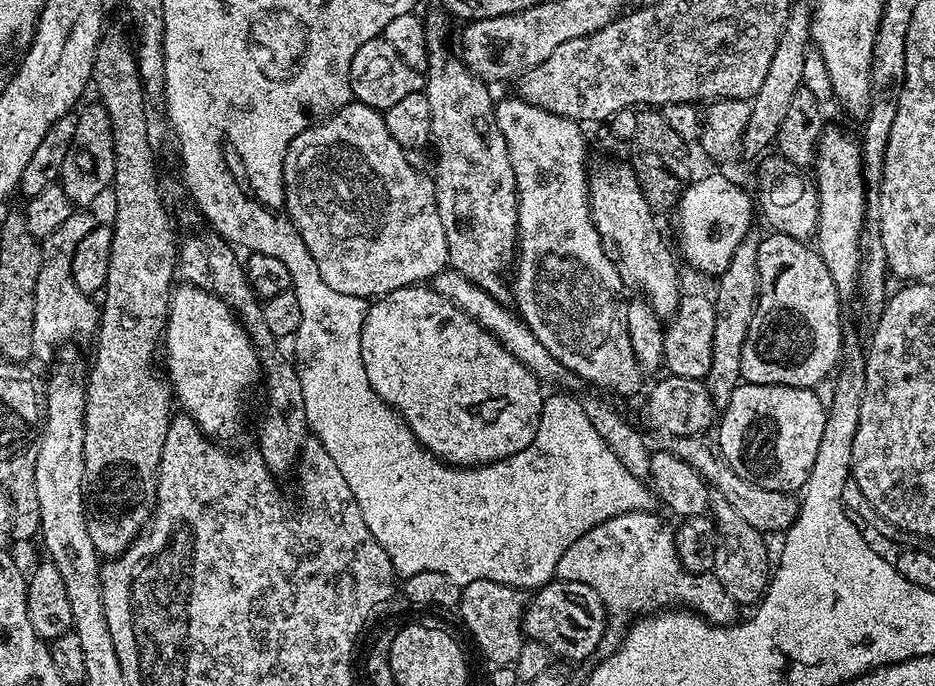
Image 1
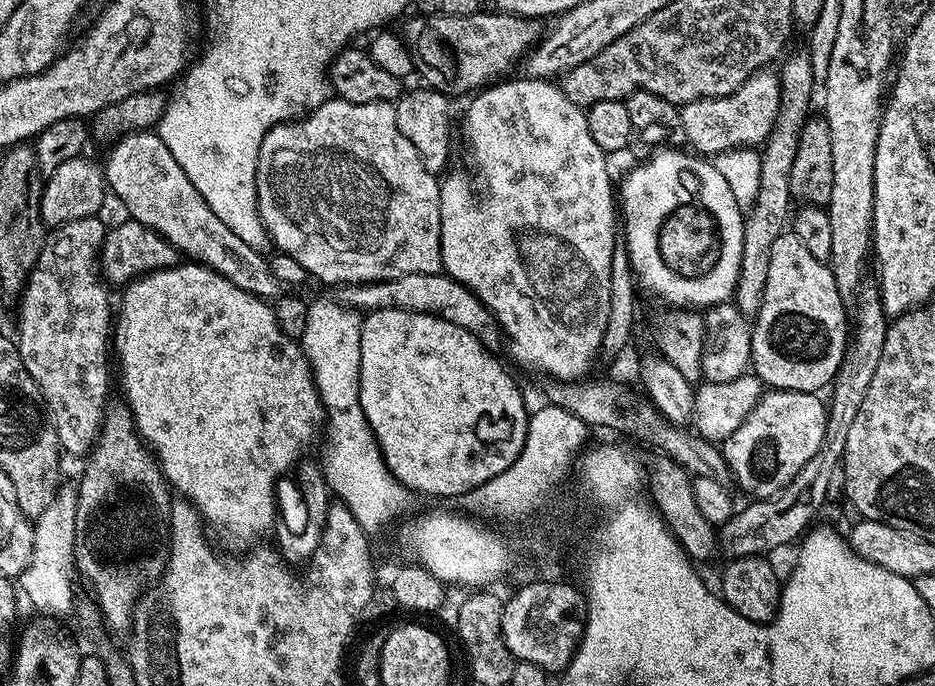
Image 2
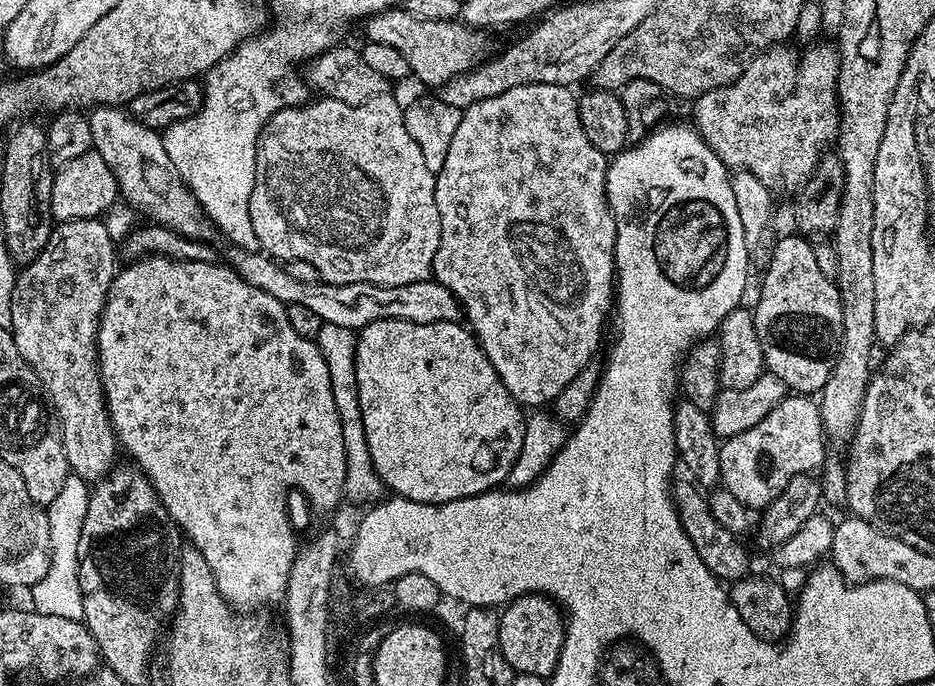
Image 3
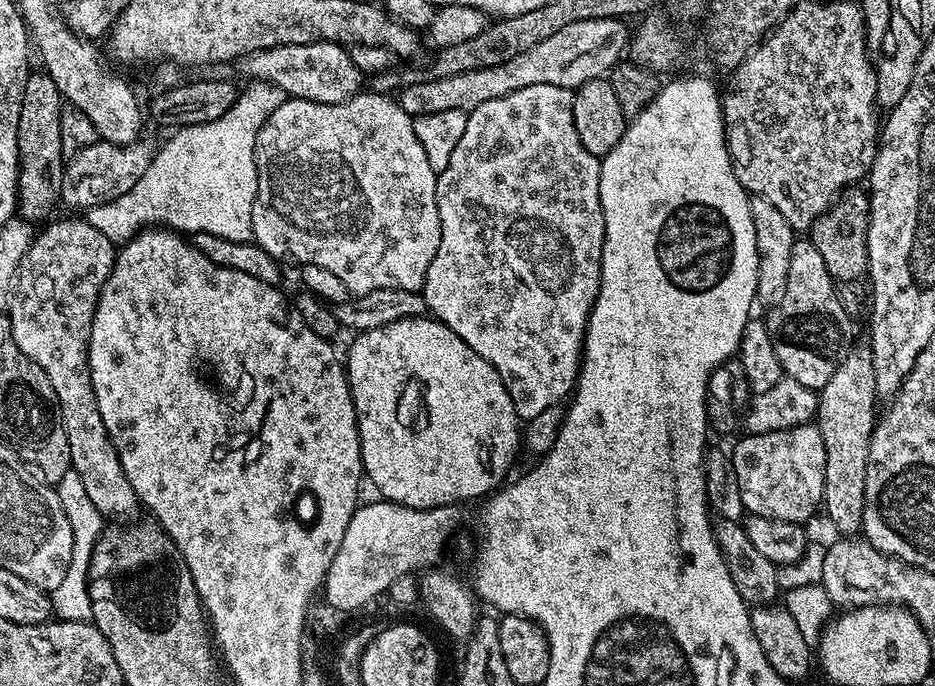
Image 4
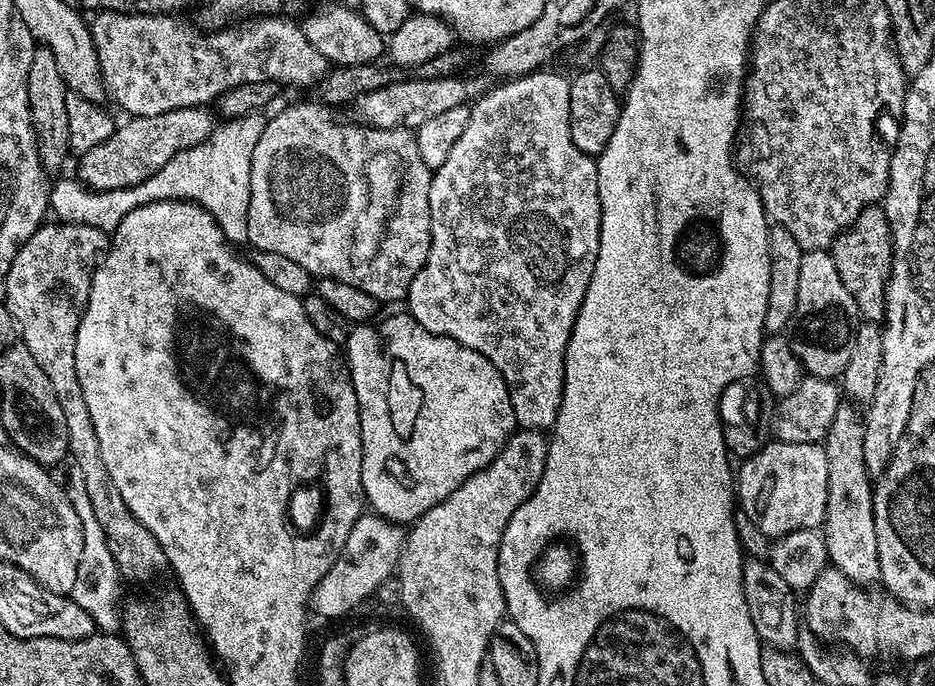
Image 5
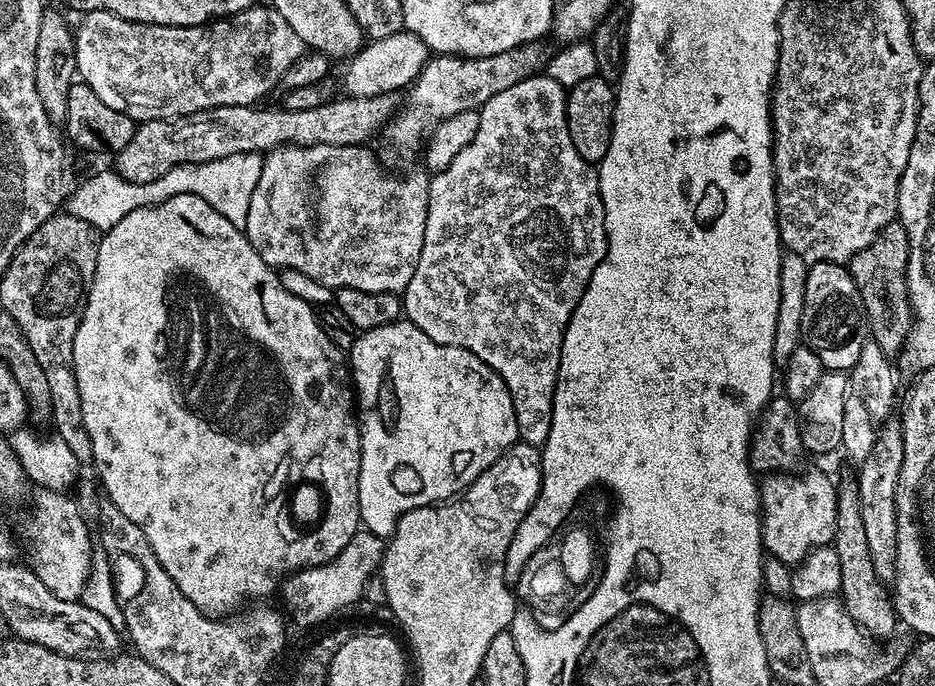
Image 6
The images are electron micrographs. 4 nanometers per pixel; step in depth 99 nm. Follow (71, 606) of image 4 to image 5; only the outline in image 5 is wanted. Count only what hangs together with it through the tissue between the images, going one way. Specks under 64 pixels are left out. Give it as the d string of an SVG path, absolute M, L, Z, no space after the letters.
M76 464L69 465L67 468L69 470L66 482L64 481L64 489L83 526L82 558L79 559L78 576L75 578L74 590L70 595L73 600L78 600L83 609L98 616L103 606L108 612L114 608L118 582L120 583L119 568L114 562L112 553L110 553L102 526L99 525L98 518L95 517L94 506L91 505L90 494L87 493L86 478L83 477L83 471Z

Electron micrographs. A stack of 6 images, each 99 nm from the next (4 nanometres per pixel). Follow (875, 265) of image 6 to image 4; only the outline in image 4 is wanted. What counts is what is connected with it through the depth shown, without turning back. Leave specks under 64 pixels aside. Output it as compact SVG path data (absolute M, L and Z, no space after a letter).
M860 186L841 192L832 207L824 211L810 229L811 242L818 254L822 254L826 270L830 270L833 280L841 285L863 281L868 275L868 198L867 191Z

